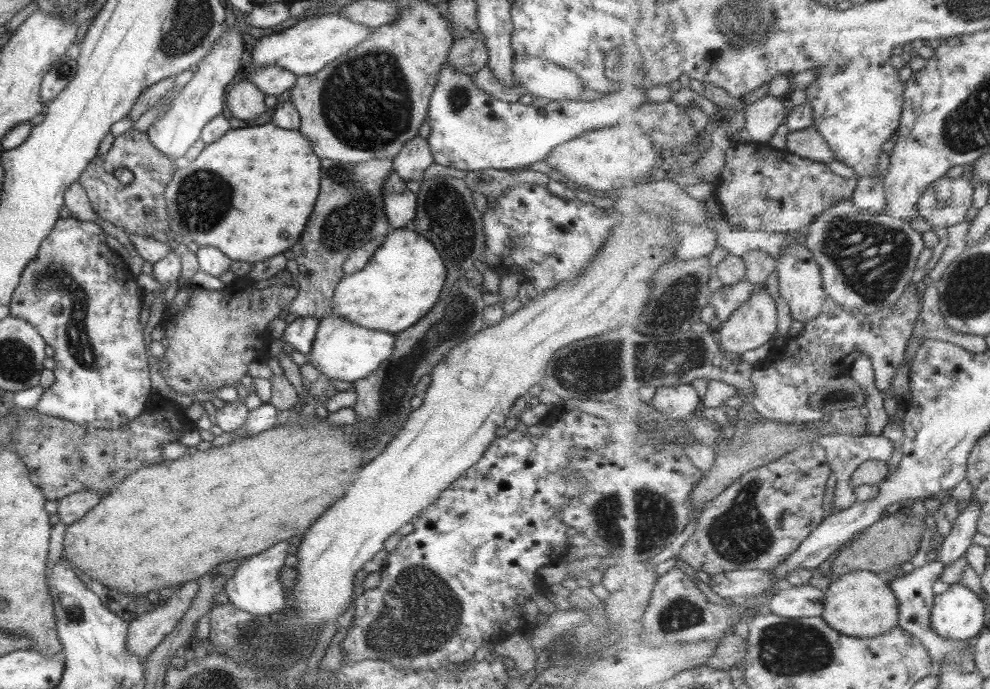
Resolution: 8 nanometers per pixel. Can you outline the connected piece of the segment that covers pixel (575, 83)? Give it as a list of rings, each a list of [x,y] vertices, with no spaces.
[[[515,54],[512,59],[512,77],[525,89],[526,94],[531,94],[532,97],[547,98],[552,101],[569,100],[574,99],[581,91],[586,89],[582,80],[579,80],[574,72],[561,68],[548,60],[536,56]]]

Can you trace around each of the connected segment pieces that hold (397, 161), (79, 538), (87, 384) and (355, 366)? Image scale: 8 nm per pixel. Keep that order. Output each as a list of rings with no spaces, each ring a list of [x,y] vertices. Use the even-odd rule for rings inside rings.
[[[418,134],[405,141],[401,150],[392,158],[392,169],[407,182],[407,180],[420,180],[423,170],[434,162],[426,138]]]
[[[315,415],[309,421],[293,422],[291,425],[277,427],[277,429],[269,428],[251,436],[235,439],[227,445],[211,446],[205,451],[197,450],[190,455],[185,453],[181,458],[175,460],[165,460],[163,464],[135,469],[126,476],[127,478],[121,484],[117,484],[115,489],[101,497],[94,507],[91,507],[79,520],[64,530],[61,556],[66,558],[68,562],[75,564],[85,576],[89,576],[91,580],[97,580],[99,584],[105,586],[110,594],[111,590],[117,590],[117,596],[131,596],[126,599],[139,604],[143,601],[145,592],[149,592],[149,590],[158,591],[164,587],[179,586],[191,580],[196,581],[200,576],[207,574],[216,564],[250,557],[267,550],[276,542],[288,541],[291,536],[301,536],[325,508],[329,508],[339,496],[345,494],[345,490],[351,486],[351,482],[355,480],[355,476],[361,468],[355,452],[349,448],[349,444],[345,444],[341,430],[342,427],[339,425],[328,424],[325,417],[320,418]]]
[[[69,218],[68,220],[58,219],[53,229],[48,233],[39,246],[39,250],[35,256],[29,260],[29,263],[23,268],[19,284],[13,289],[13,294],[8,304],[9,315],[11,317],[20,318],[28,322],[38,332],[39,336],[44,340],[45,344],[53,349],[54,355],[54,374],[53,383],[43,389],[40,399],[32,408],[33,411],[43,413],[47,416],[54,416],[63,420],[71,421],[79,426],[91,427],[96,429],[119,428],[125,423],[129,423],[131,419],[139,414],[144,408],[145,399],[149,394],[149,363],[147,361],[148,354],[145,353],[145,342],[143,342],[144,324],[139,322],[139,312],[141,312],[141,300],[135,296],[133,283],[135,277],[130,273],[124,259],[117,260],[117,256],[111,252],[109,246],[105,243],[105,232],[94,222],[87,222]]]
[[[331,312],[318,320],[311,350],[305,355],[306,362],[326,378],[352,383],[367,376],[386,361],[393,352],[394,342],[394,333],[361,328]]]

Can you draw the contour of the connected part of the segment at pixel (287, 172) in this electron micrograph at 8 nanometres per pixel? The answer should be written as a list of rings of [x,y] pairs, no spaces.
[[[271,123],[255,125],[253,128],[239,128],[239,130],[230,128],[221,138],[206,144],[194,159],[179,164],[166,184],[163,195],[167,206],[167,221],[169,221],[168,234],[171,239],[173,241],[194,242],[198,248],[211,246],[217,248],[229,260],[241,260],[249,264],[260,262],[293,247],[301,237],[305,222],[307,222],[311,208],[315,204],[315,196],[319,192],[319,162],[321,160],[311,152],[311,146],[305,138],[298,130],[277,128]]]

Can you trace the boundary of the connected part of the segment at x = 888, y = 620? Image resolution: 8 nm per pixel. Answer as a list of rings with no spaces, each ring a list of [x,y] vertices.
[[[859,570],[835,577],[826,592],[822,617],[839,632],[847,636],[872,637],[899,627],[901,604],[891,588],[889,576]]]

